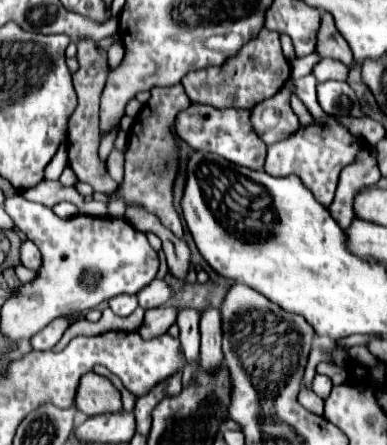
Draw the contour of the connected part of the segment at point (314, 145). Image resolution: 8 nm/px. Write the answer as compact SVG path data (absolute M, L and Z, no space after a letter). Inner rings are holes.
M306 75L302 79L296 79L294 85L296 85L296 95L308 107L308 111L312 113L316 123L308 125L308 127L300 127L298 131L294 131L286 139L268 145L264 171L268 175L274 175L274 177L284 177L284 175L292 175L292 173L298 175L306 183L306 187L310 187L314 197L324 207L330 207L330 203L334 201L334 193L336 193L336 183L338 183L340 171L346 165L354 163L358 153L368 149L368 143L362 141L360 137L352 135L342 123L338 123L334 117L330 117L330 115L326 115L322 111L322 107L318 103L318 97L316 97L318 81L316 81L314 75Z

